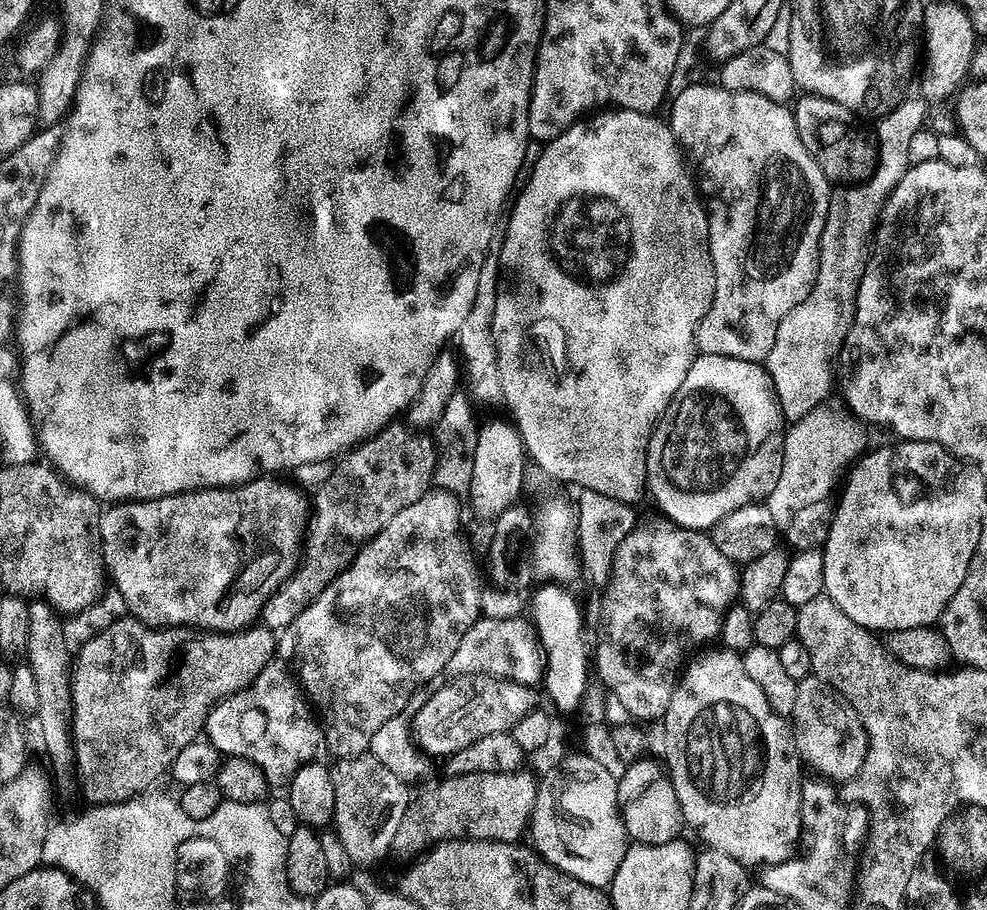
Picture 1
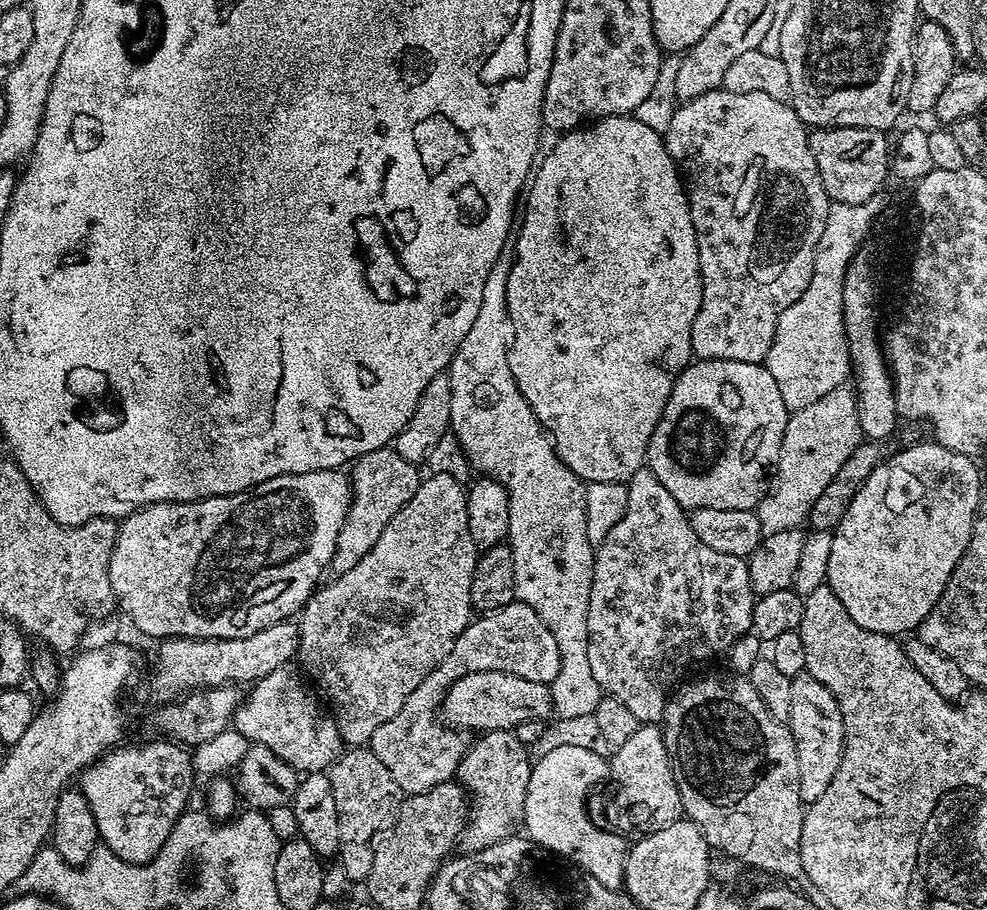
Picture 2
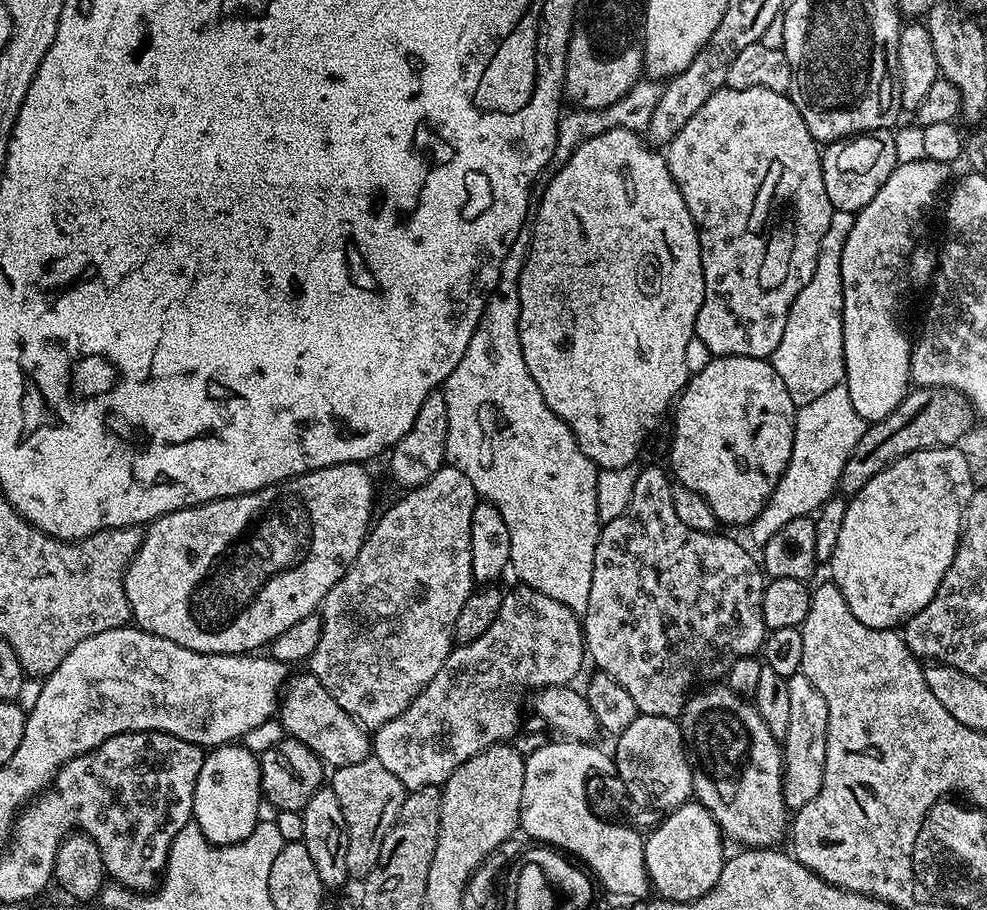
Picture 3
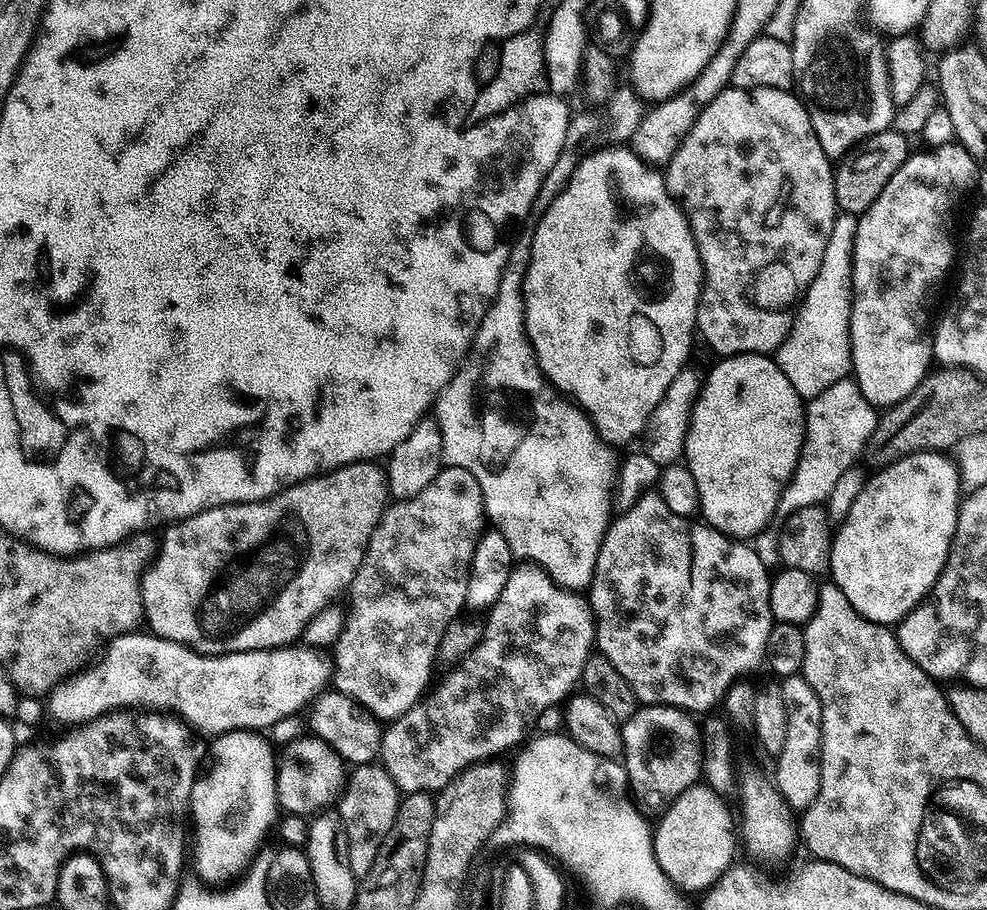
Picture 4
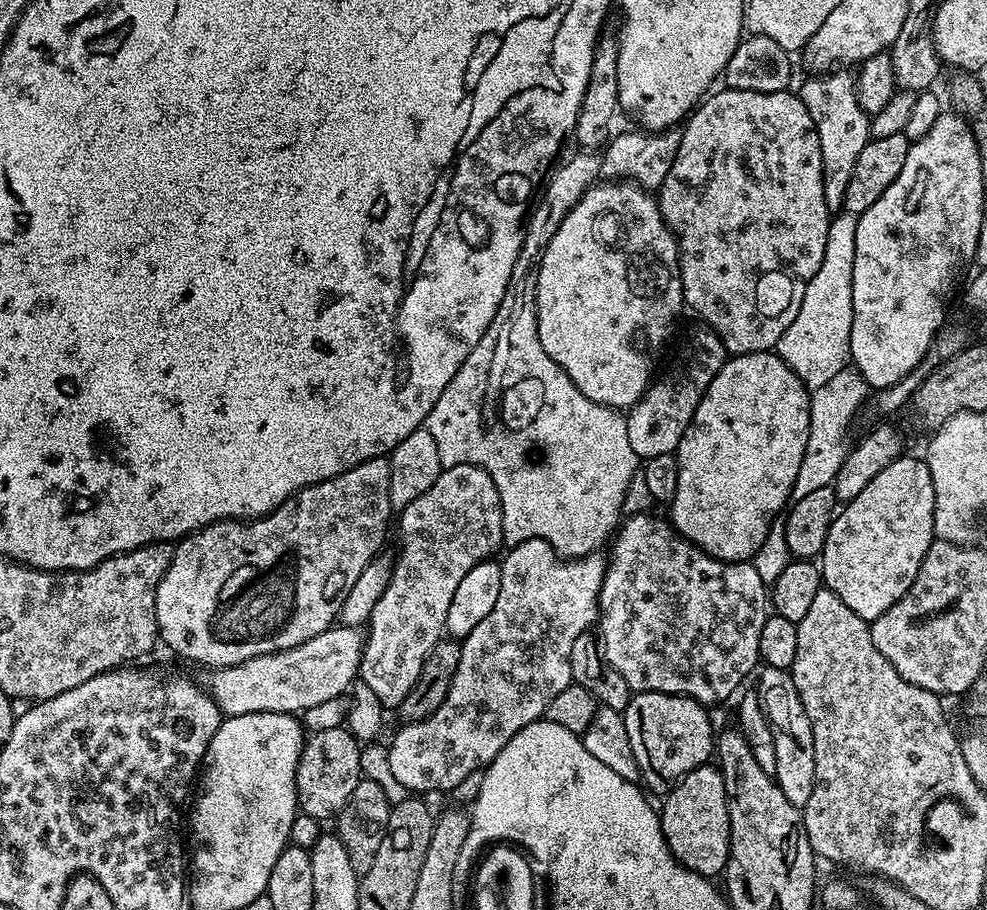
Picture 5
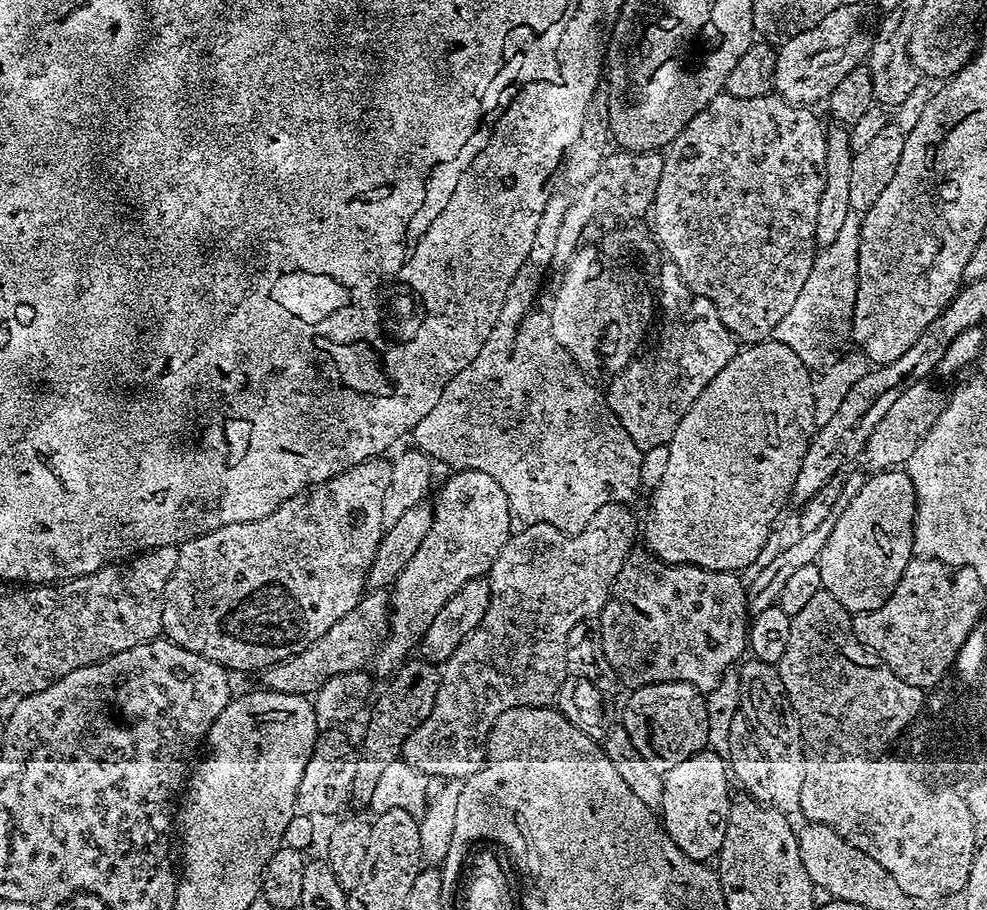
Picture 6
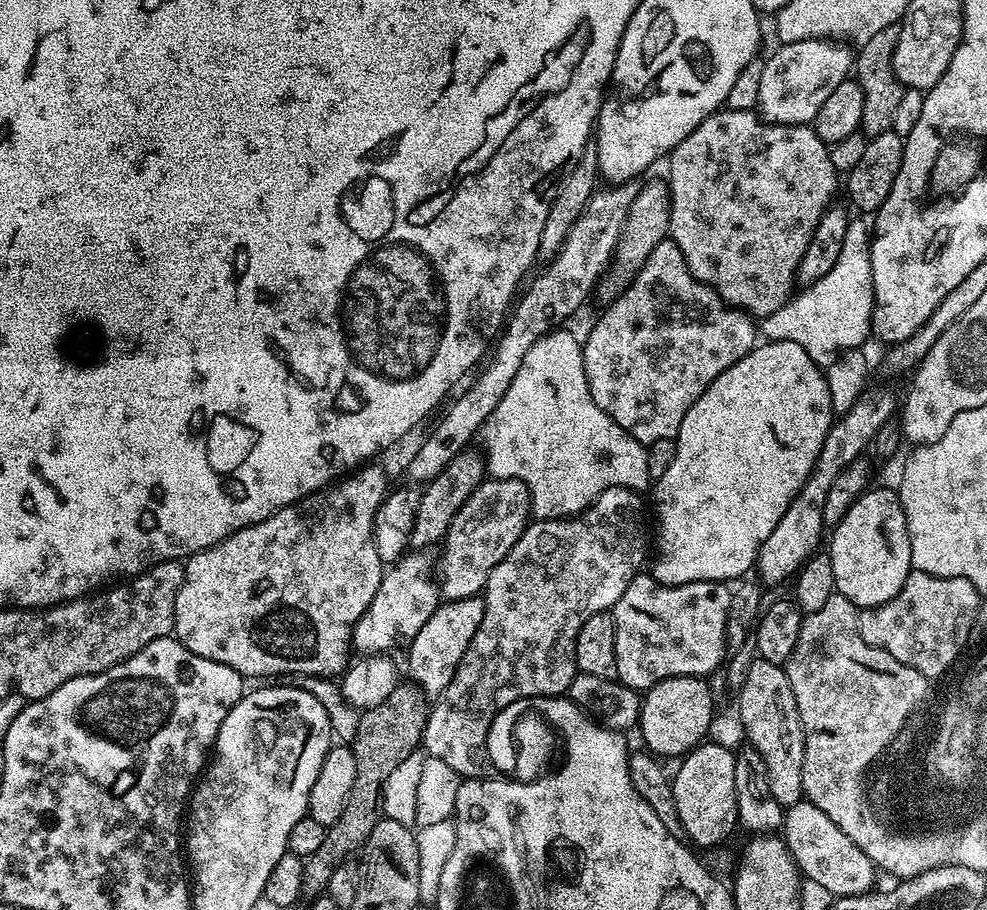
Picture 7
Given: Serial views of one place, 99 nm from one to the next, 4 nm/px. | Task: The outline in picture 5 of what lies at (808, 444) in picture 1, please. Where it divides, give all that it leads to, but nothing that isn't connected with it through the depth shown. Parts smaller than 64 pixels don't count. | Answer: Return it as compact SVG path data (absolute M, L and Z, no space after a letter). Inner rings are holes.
M855 367L842 369L826 386L815 389L810 396L810 434L806 442L806 454L802 454L802 466L798 466L798 478L792 487L792 500L806 498L814 490L822 490L833 483L839 467L848 456L850 444L844 441L848 436L848 427L856 416L856 411L870 396L868 383Z

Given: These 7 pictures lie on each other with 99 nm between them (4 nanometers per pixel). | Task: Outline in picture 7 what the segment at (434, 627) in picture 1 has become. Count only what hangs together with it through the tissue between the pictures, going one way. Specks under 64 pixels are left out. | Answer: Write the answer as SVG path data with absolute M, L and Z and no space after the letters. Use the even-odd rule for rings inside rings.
M486 478L466 498L462 510L454 514L450 522L448 532L442 541L444 553L440 556L440 576L438 572L438 588L442 593L444 600L461 600L471 596L479 596L484 591L486 582L490 578L492 568L510 554L514 542L523 534L525 528L530 523L530 494L528 488L521 480L497 480L495 478Z

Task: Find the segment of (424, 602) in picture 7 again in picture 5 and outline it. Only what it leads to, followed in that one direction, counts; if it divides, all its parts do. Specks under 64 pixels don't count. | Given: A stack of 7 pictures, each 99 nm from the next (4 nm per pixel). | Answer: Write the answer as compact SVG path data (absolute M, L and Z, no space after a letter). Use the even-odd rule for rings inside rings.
M333 626L322 634L310 638L310 642L302 642L302 646L262 654L258 658L250 658L246 662L229 668L215 669L211 673L212 681L206 684L206 688L225 717L258 714L259 712L302 714L310 706L318 706L318 702L330 702L343 697L357 679L363 653L364 636L361 629Z

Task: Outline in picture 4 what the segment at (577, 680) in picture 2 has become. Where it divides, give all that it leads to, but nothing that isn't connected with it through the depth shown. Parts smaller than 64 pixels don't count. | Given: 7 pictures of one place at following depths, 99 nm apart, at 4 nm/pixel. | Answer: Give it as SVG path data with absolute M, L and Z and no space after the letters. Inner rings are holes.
M524 231L515 237L504 267L504 273L500 279L496 299L492 301L492 305L488 307L488 313L482 318L464 363L456 369L452 381L440 391L440 396L436 399L434 419L436 425L440 427L443 463L450 468L470 470L470 474L474 474L474 478L478 478L478 486L482 490L487 519L490 521L491 527L500 532L502 538L506 538L506 542L510 542L513 557L520 562L535 564L562 588L584 590L591 585L594 566L598 562L598 550L602 546L602 538L614 516L613 493L614 485L617 482L618 458L616 460L615 454L612 453L614 451L613 445L603 439L600 432L597 431L596 425L592 423L592 419L588 417L588 413L579 404L552 387L552 383L544 377L544 371L538 366L535 354L532 353L532 344L528 341L528 335L524 329L524 275L530 262L532 234L531 231Z

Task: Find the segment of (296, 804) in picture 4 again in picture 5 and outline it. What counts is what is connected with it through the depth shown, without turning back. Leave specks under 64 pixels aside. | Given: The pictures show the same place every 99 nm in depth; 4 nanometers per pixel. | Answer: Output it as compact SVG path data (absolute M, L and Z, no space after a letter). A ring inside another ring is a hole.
M344 726L314 732L305 739L296 771L296 802L303 815L321 822L339 816L346 798L354 794L354 786L362 779L359 747L356 737Z

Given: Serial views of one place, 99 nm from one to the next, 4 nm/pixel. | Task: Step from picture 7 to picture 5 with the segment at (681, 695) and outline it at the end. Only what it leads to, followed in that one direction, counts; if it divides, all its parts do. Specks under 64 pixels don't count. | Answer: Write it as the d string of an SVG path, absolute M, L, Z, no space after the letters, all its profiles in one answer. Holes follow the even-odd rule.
M638 692L633 695L622 715L630 736L630 747L637 759L640 780L649 793L671 792L676 781L713 759L714 731L708 712L705 705L691 700L689 696L661 692Z

